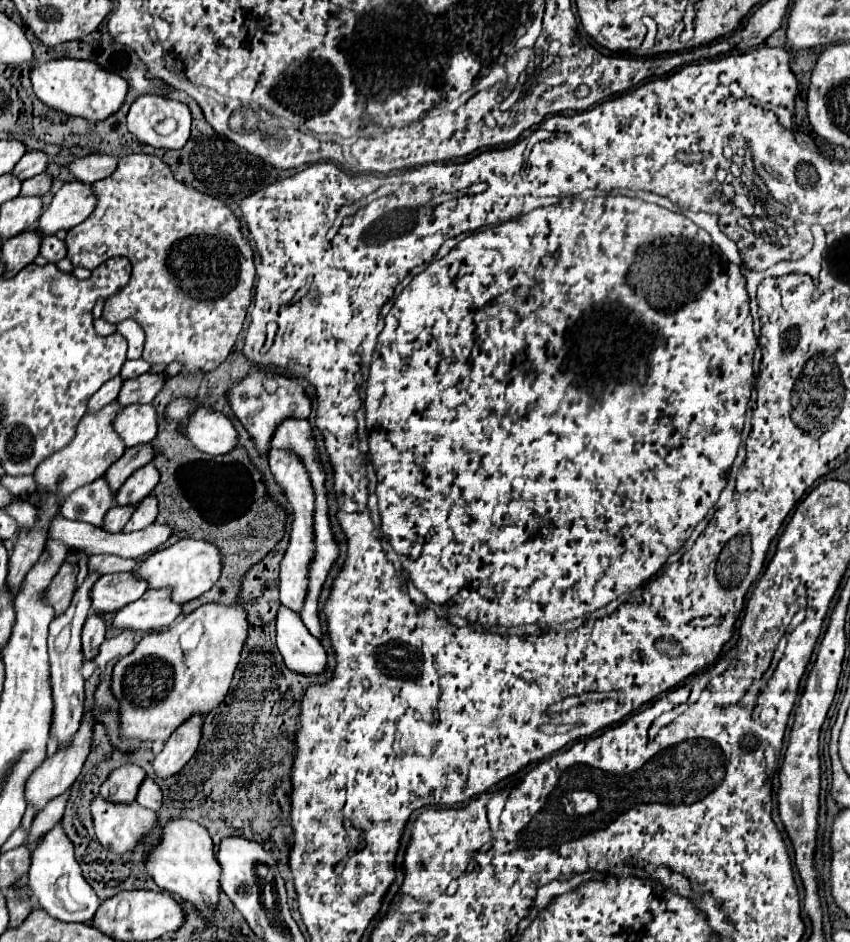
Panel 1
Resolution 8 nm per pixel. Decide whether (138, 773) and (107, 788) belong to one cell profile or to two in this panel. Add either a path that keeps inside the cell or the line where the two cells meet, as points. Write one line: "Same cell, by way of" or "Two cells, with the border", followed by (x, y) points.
Same cell, by way of (122, 780)

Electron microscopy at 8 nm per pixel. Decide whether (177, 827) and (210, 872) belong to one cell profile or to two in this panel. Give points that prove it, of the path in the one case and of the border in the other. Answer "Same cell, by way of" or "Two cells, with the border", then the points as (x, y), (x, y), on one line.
Same cell, by way of (189, 852)

